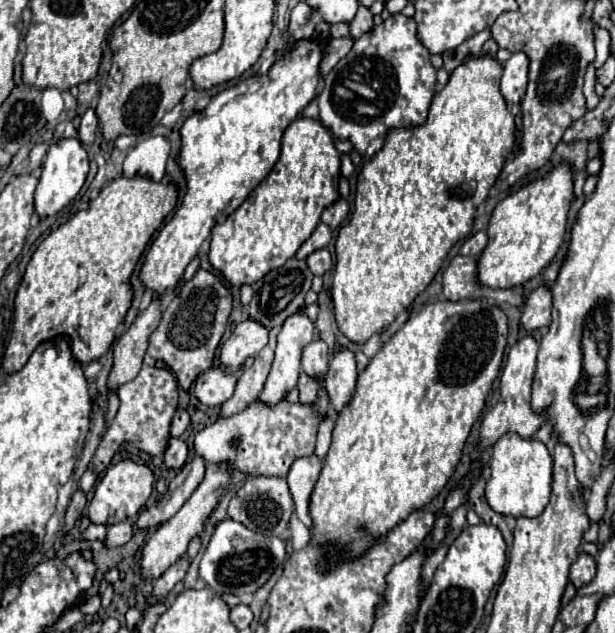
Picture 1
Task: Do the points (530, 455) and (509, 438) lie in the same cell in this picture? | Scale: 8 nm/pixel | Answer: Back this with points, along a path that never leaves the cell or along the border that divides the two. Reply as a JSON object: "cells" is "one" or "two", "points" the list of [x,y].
{"cells":"one","points":[[519,448]]}

